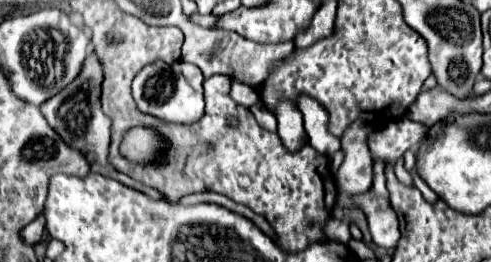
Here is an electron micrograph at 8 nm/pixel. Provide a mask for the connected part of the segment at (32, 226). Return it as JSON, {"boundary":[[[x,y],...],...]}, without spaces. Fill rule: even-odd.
{"boundary":[[[41,212],[33,222],[29,222],[25,228],[21,228],[19,236],[27,246],[35,246],[41,242],[45,232],[45,212]]]}

